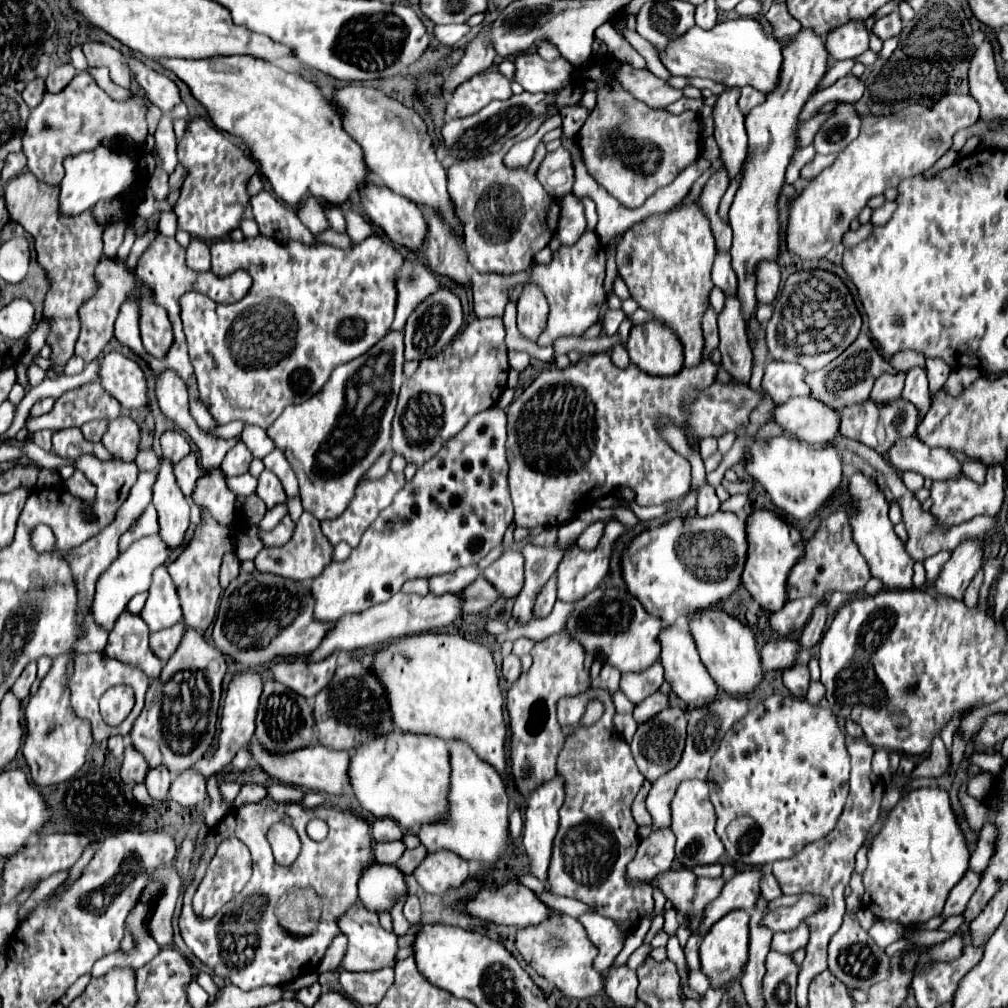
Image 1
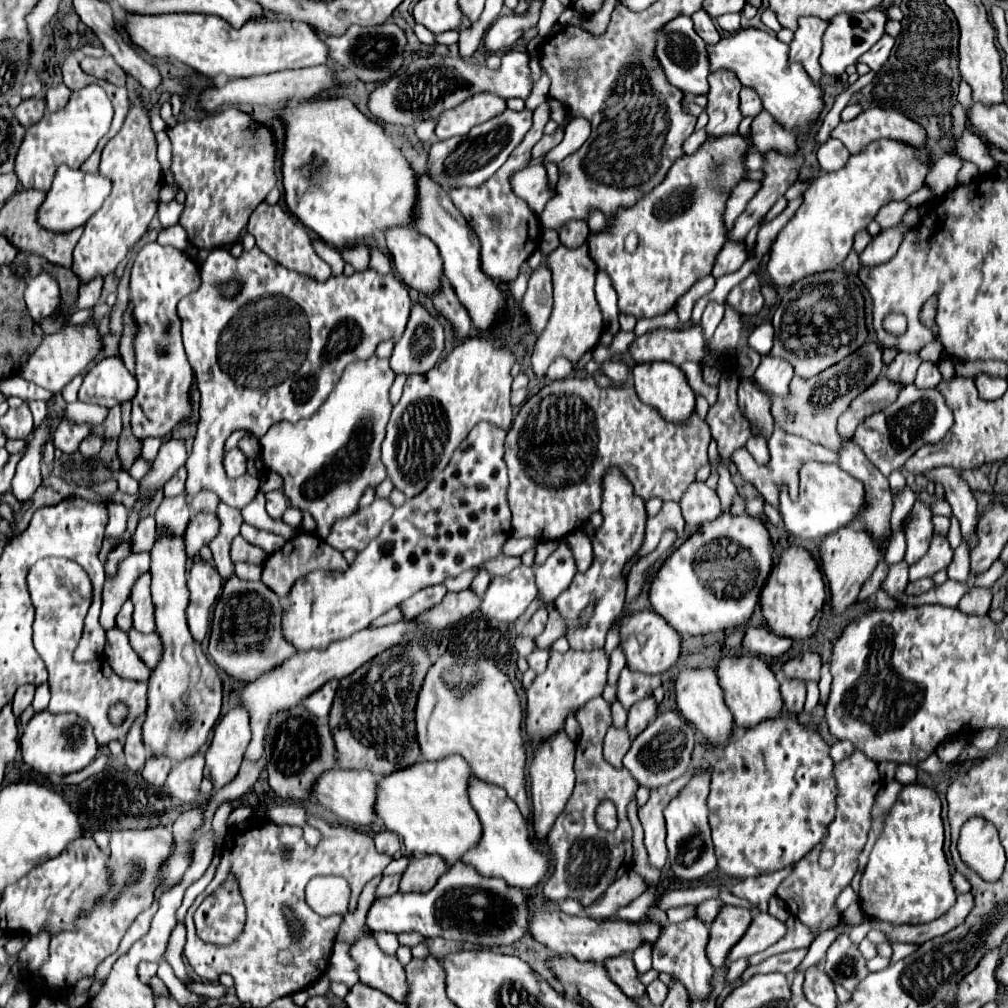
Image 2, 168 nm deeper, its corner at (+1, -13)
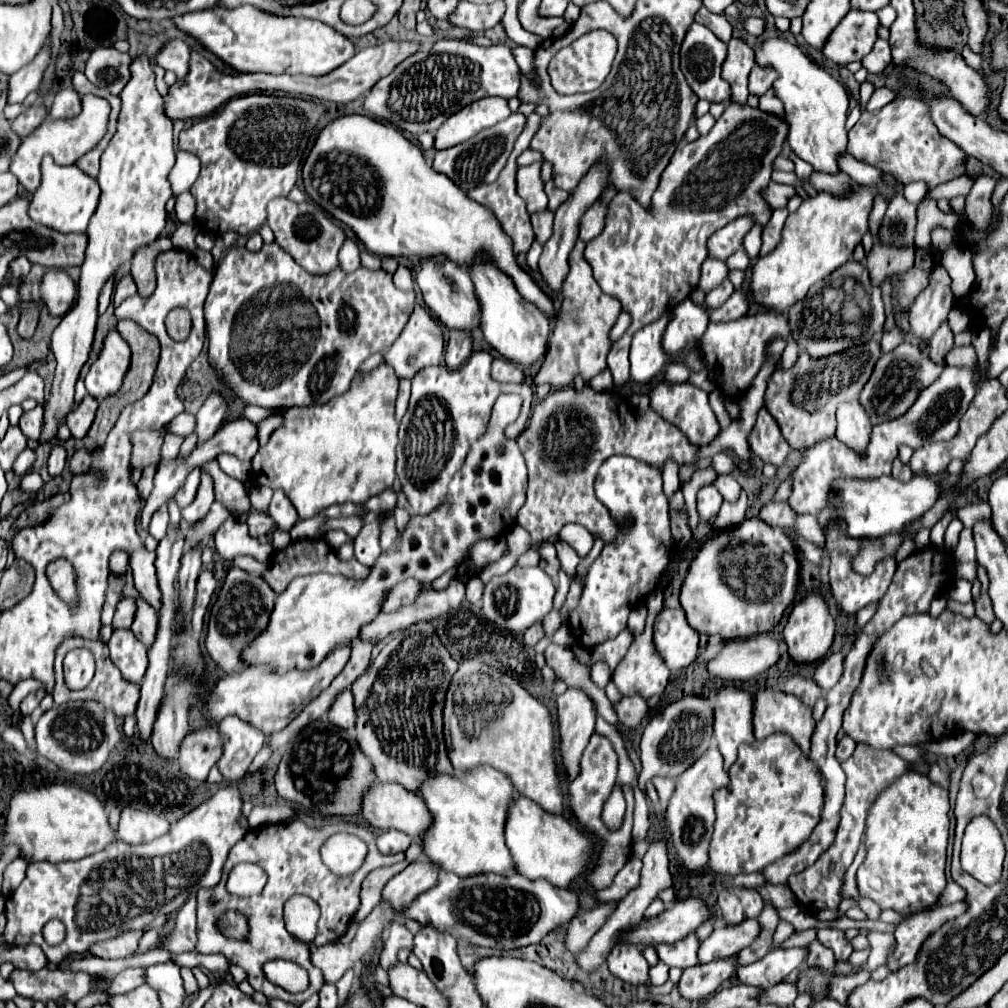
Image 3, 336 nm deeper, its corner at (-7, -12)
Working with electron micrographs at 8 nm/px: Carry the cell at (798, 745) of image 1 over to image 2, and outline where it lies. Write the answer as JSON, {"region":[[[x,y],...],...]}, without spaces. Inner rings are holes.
{"region":[[[774,717],[764,719],[758,727],[750,727],[742,737],[732,739],[712,769],[708,811],[718,869],[732,877],[758,877],[796,865],[808,855],[826,835],[836,817],[836,777],[834,761],[830,759],[830,745],[816,729],[804,727],[798,719]]]}

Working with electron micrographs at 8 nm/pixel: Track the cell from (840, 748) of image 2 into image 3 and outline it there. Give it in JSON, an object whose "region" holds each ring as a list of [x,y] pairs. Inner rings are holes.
{"region":[[[844,736],[844,738],[838,742],[838,748],[836,748],[836,760],[838,760],[838,762],[844,762],[846,758],[850,758],[850,754],[854,752],[854,748],[856,748],[856,742],[854,742],[852,738]]]}

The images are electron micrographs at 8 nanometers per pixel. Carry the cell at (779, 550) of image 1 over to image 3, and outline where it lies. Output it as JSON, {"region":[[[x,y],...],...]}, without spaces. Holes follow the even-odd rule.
{"region":[[[810,594],[806,600],[794,604],[784,626],[784,642],[788,644],[788,654],[796,664],[812,664],[828,654],[834,642],[834,618],[830,616],[822,594]]]}

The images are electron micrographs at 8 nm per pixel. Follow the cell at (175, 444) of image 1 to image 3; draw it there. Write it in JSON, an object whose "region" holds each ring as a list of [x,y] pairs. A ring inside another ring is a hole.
{"region":[[[194,468],[194,470],[190,472],[190,476],[186,478],[184,486],[182,486],[182,488],[178,490],[178,494],[174,496],[176,504],[178,504],[180,508],[190,506],[190,504],[194,502],[194,498],[196,498],[196,490],[198,490],[198,486],[200,486],[200,470]]]}

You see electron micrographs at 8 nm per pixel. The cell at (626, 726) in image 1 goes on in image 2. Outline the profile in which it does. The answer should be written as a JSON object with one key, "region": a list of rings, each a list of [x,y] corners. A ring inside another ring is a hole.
{"region":[[[618,701],[612,703],[612,719],[614,719],[614,727],[616,727],[616,729],[626,729],[628,711],[626,711]]]}

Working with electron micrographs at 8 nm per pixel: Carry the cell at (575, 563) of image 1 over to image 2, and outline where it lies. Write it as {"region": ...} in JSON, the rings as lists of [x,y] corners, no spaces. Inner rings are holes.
{"region":[[[610,469],[606,473],[606,479],[602,481],[604,493],[602,493],[602,515],[604,523],[594,535],[594,563],[586,573],[578,573],[570,587],[558,595],[554,601],[554,607],[562,613],[562,617],[568,623],[568,641],[572,649],[580,651],[594,651],[604,647],[604,639],[608,629],[612,627],[614,619],[620,615],[626,595],[626,581],[622,579],[622,567],[624,563],[640,549],[644,539],[644,525],[646,525],[646,513],[644,513],[644,501],[634,495],[630,483],[626,483],[624,475],[618,469]],[[596,601],[596,611],[586,627],[578,627],[576,617],[578,613],[590,603]]]}

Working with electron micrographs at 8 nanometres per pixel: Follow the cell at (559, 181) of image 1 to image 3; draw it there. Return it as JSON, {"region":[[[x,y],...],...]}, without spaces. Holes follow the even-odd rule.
{"region":[[[534,162],[530,166],[518,168],[516,182],[518,182],[518,194],[528,204],[528,212],[544,210],[548,204],[548,198],[544,194],[544,182],[540,180],[540,162]]]}

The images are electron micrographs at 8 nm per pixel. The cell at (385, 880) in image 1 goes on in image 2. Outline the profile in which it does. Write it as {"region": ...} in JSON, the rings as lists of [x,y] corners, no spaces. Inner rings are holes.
{"region":[[[456,863],[450,867],[446,875],[434,885],[428,893],[394,893],[390,897],[378,897],[368,909],[366,927],[372,933],[388,931],[388,933],[402,933],[402,931],[418,931],[424,937],[444,937],[452,941],[470,941],[478,945],[508,945],[522,935],[526,935],[526,901],[518,887],[506,885],[502,879],[482,877],[472,867],[464,863]]]}

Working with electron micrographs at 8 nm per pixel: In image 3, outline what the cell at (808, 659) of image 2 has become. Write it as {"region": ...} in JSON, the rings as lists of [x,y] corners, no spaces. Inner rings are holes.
{"region":[[[842,652],[830,654],[830,656],[826,656],[826,658],[820,662],[820,666],[816,668],[814,680],[816,680],[816,684],[818,684],[824,692],[828,692],[828,690],[832,690],[832,688],[838,684],[838,680],[842,678],[842,670],[844,670],[844,654],[842,654]]]}

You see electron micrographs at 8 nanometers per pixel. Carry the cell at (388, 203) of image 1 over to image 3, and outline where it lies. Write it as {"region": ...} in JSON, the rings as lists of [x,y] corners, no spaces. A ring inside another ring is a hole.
{"region":[[[428,258],[428,260],[422,260],[420,268],[416,270],[416,282],[422,290],[426,306],[432,310],[432,314],[440,318],[440,322],[448,330],[474,332],[476,328],[480,328],[482,310],[480,310],[470,274],[466,270],[454,266],[454,262],[446,262],[446,258]]]}

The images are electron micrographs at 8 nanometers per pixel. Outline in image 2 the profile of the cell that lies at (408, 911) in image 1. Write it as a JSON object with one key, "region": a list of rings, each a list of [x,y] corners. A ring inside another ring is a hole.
{"region":[[[412,931],[412,933],[398,933],[398,941],[400,941],[400,945],[416,947],[416,945],[424,943],[426,939],[424,939],[424,935],[418,935],[416,931]]]}

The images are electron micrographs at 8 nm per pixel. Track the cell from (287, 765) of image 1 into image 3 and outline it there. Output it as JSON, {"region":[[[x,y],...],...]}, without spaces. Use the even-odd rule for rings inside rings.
{"region":[[[378,784],[378,786],[370,788],[366,794],[368,796],[362,802],[362,816],[366,818],[366,822],[372,828],[378,828],[378,830],[396,828],[396,830],[406,832],[412,840],[422,842],[426,830],[432,826],[432,816],[428,812],[424,800],[418,794],[406,790],[404,786],[398,786],[398,784]]]}

